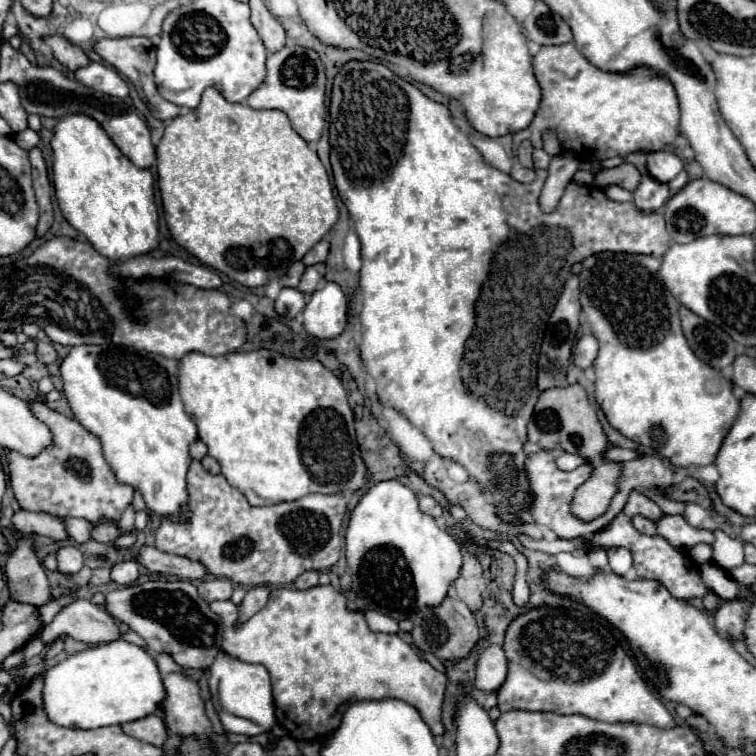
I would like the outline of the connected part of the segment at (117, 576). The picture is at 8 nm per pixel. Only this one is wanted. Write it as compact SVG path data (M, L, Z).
M121 561L113 565L111 571L111 579L119 585L131 585L135 583L139 577L139 565L135 561Z

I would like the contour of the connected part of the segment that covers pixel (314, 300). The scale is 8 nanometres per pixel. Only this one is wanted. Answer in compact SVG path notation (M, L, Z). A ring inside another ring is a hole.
M333 281L311 293L303 309L305 329L317 339L335 339L347 325L347 297Z

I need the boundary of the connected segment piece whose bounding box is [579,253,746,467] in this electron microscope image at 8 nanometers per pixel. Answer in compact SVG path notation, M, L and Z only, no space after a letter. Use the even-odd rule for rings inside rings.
M599 253L583 261L581 271L581 307L587 325L599 341L595 369L595 395L607 421L625 437L655 449L675 467L709 465L739 415L744 390L730 383L721 371L705 365L685 341L679 321L681 303L665 289L659 279L661 259L651 255Z

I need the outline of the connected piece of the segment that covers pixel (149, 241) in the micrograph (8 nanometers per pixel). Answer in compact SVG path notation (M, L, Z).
M69 113L57 119L51 137L53 149L53 187L59 209L67 223L87 237L87 241L107 259L119 261L125 257L147 255L159 247L159 213L155 207L153 175L147 169L135 167L111 141L105 129L89 115Z

